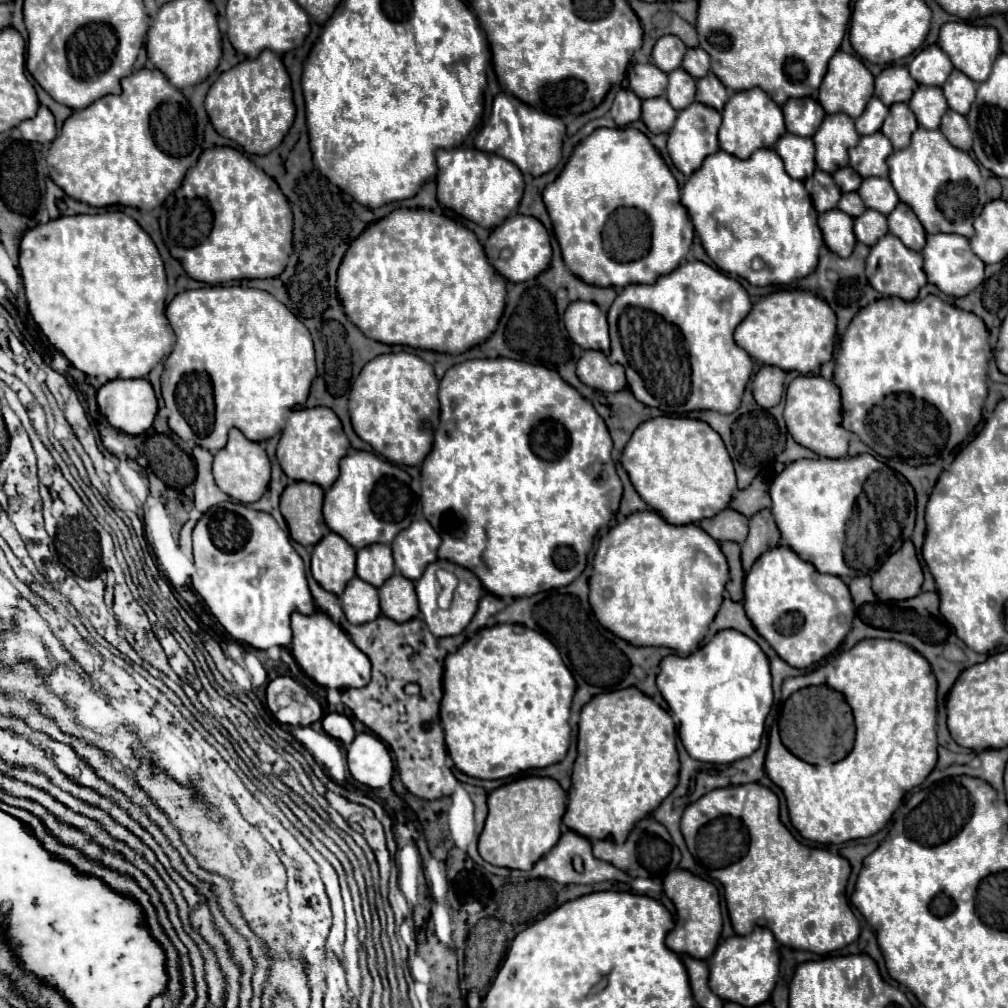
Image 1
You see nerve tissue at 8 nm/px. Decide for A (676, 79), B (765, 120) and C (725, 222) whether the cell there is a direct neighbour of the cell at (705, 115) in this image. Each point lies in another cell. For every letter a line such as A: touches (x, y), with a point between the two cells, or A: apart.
A: touches (686, 105)
B: touches (718, 129)
C: touches (702, 162)

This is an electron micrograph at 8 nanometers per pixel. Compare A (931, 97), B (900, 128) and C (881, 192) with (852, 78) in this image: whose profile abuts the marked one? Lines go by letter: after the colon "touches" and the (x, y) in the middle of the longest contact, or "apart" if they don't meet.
A: apart
B: apart
C: apart

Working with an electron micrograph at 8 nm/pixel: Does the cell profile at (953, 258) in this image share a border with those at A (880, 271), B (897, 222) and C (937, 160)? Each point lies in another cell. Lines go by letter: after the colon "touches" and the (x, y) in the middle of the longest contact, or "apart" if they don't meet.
A: touches (923, 266)
B: touches (924, 242)
C: touches (949, 232)

